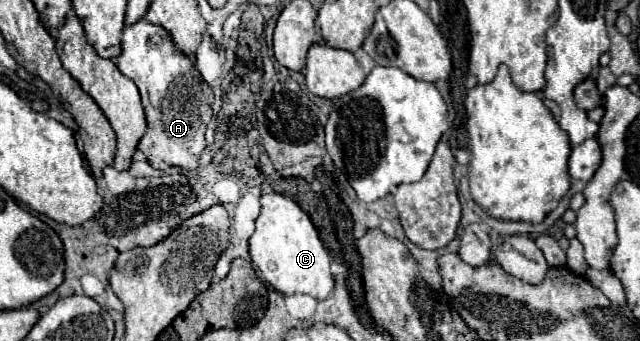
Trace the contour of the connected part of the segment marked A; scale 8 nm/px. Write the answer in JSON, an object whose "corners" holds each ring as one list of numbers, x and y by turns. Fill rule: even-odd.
{"corners":[[145,19,135,25,127,25,121,37,121,55,117,67,127,75,141,93,143,109,147,115,147,133,139,141,139,149,155,169,167,169,171,165,187,171,199,167,199,155,205,149,205,127,211,121,211,105,214,94,211,87,201,79,189,57,181,55,169,33],[181,75,181,83,175,79]]}

